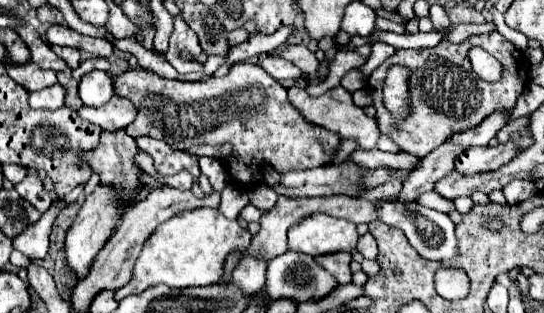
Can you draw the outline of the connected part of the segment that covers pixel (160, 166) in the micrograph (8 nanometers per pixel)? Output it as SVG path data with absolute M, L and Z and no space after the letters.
M142 136L138 141L138 147L154 159L154 167L160 175L176 175L183 170L189 170L194 182L198 181L201 174L198 157L186 151L176 151L168 147L164 141L156 141L148 136Z

